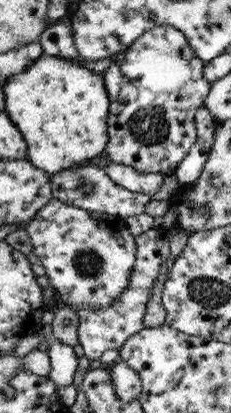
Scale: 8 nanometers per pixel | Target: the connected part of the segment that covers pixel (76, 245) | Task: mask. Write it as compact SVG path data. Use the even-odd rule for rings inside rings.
M52 199L37 212L37 216L27 223L26 231L32 240L34 255L37 255L45 268L44 279L55 289L55 294L64 304L78 311L78 308L100 310L114 305L115 299L129 289L131 275L137 259L137 241L132 236L124 220L98 211L86 211L73 204Z

